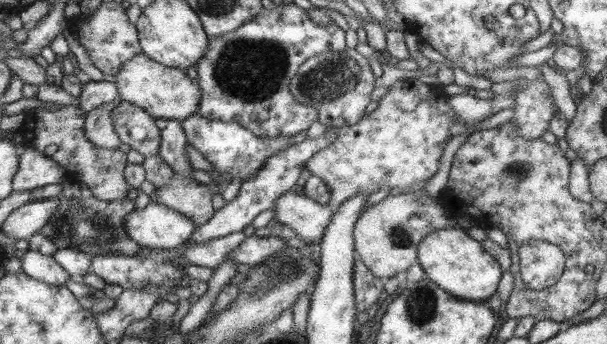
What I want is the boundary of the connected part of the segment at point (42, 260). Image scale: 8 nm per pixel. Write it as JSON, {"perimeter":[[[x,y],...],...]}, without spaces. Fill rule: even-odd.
{"perimeter":[[[27,250],[20,259],[23,273],[33,277],[34,280],[43,281],[49,285],[63,286],[71,278],[53,256]]]}

